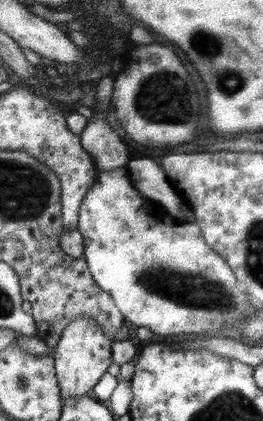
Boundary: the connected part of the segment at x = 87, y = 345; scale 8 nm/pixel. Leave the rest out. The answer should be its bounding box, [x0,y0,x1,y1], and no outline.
[53,316,115,399]

